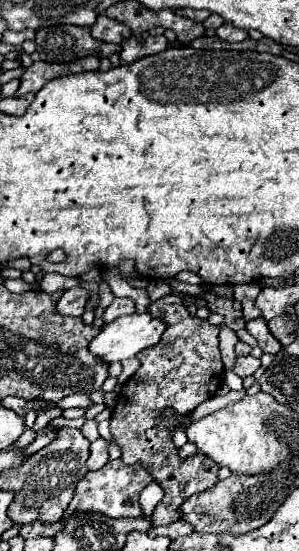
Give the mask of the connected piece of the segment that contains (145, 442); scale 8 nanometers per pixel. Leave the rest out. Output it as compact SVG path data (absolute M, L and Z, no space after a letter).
M167 294L167 296L151 302L149 312L153 316L165 320L167 330L157 346L151 346L151 348L137 354L137 358L141 360L141 368L129 378L129 382L123 384L123 390L117 398L117 406L115 406L113 416L111 416L111 432L115 436L117 446L121 448L121 460L129 466L133 466L133 464L145 466L149 470L149 474L153 476L153 480L165 492L163 500L155 506L153 514L149 516L151 528L153 528L153 526L165 526L169 522L181 519L181 504L187 498L191 498L193 494L209 490L217 482L217 470L219 470L219 466L211 458L205 458L203 454L195 454L195 456L187 458L185 462L181 462L177 456L177 448L173 446L173 438L171 438L173 432L171 430L157 430L155 420L157 420L157 416L161 416L161 410L165 410L165 408L173 408L173 410L177 410L177 414L189 414L201 402L215 396L215 390L223 384L223 370L225 368L223 368L221 354L219 354L219 338L217 338L219 326L211 326L207 320L191 316L187 312L187 306L183 304L183 298L179 298L175 294Z

